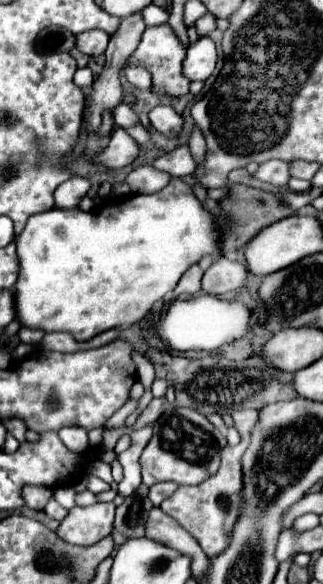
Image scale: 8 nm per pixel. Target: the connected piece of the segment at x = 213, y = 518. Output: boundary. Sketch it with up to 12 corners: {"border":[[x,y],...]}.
{"border":[[255,409],[233,411],[239,445],[225,447],[215,475],[179,487],[161,509],[221,553],[239,517],[241,455]]}

